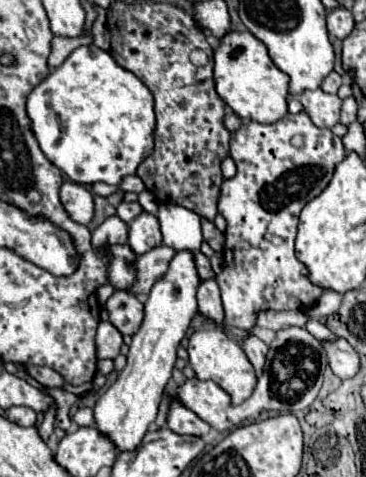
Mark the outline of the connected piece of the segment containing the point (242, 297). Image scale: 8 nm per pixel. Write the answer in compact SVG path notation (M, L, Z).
M285 114L275 124L259 124L243 120L241 128L231 132L231 158L237 164L237 174L223 180L219 194L219 214L227 220L225 250L223 250L223 272L217 276L221 288L225 324L249 330L255 326L257 312L261 310L309 310L313 302L325 292L321 286L309 280L307 266L303 266L293 252L297 234L299 212L329 184L335 166L345 158L345 146L339 136L329 128L317 128L313 120L301 114Z

